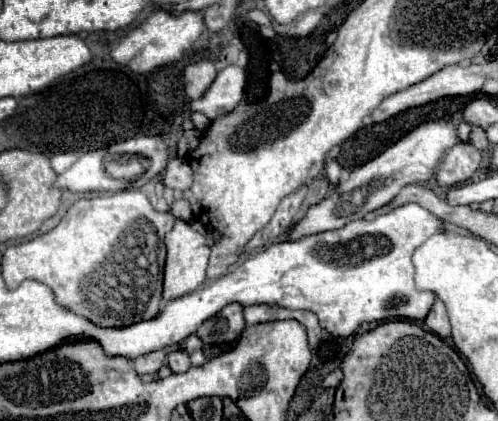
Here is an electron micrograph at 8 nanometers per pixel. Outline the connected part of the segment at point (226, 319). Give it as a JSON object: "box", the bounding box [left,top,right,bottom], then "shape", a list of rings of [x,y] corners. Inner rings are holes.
{"box":[196,302,246,344],"shape":[[[232,302],[232,304],[224,306],[224,310],[220,310],[220,314],[208,318],[208,322],[204,322],[196,334],[206,344],[222,344],[222,342],[236,340],[240,336],[240,332],[244,330],[244,326],[246,324],[244,324],[242,306]]]}

